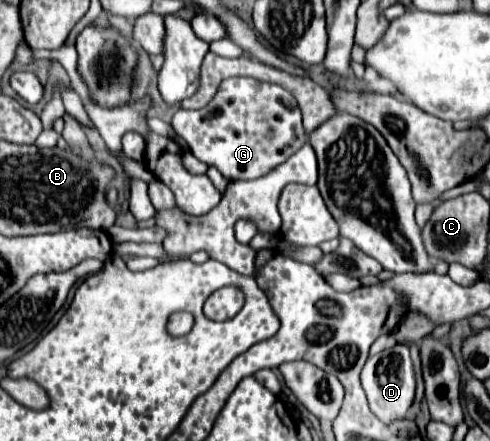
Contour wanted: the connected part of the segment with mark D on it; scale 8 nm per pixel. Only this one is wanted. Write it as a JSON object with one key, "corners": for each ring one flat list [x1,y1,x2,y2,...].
{"corners":[[395,345,391,349,385,349,385,351,369,357,361,371,361,385,367,393,369,409,373,411,373,415,379,421,389,425,393,421,405,419,405,415,415,399,415,373,413,373,411,357,409,357,409,347]]}

